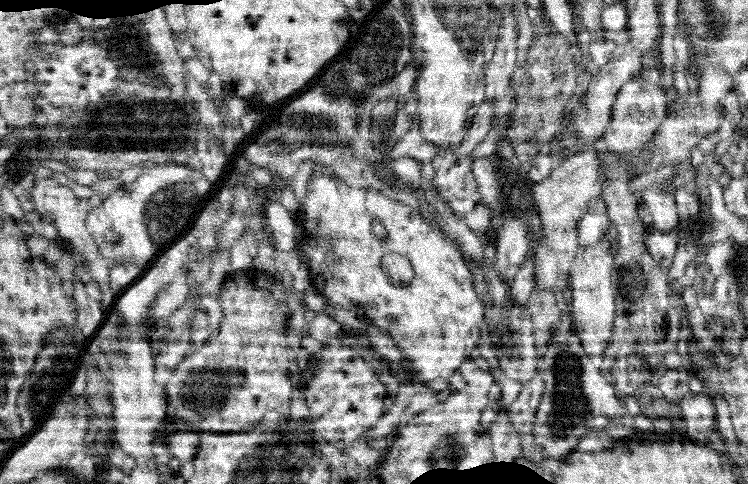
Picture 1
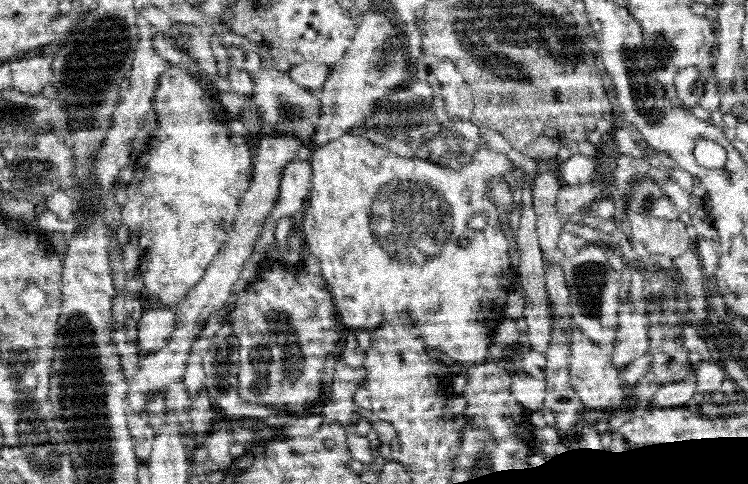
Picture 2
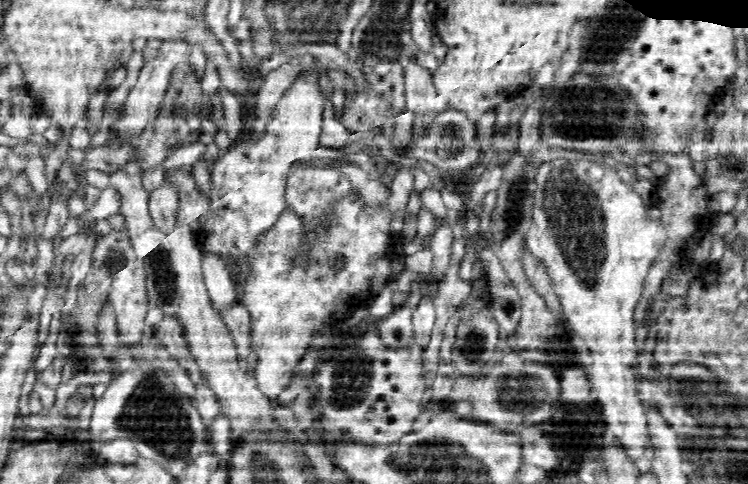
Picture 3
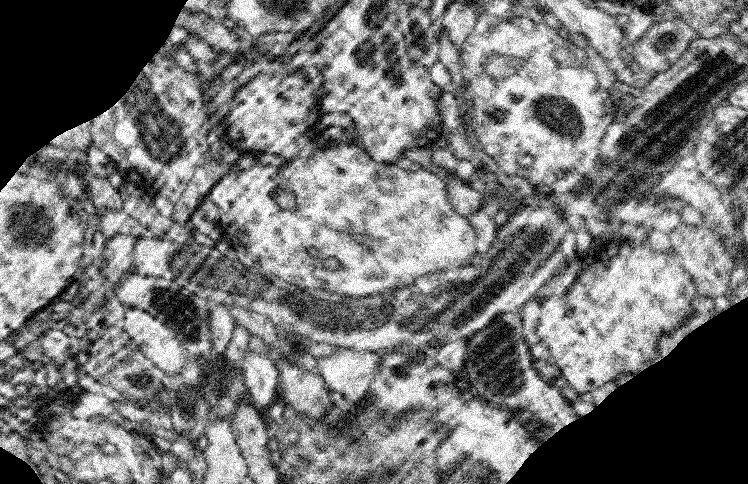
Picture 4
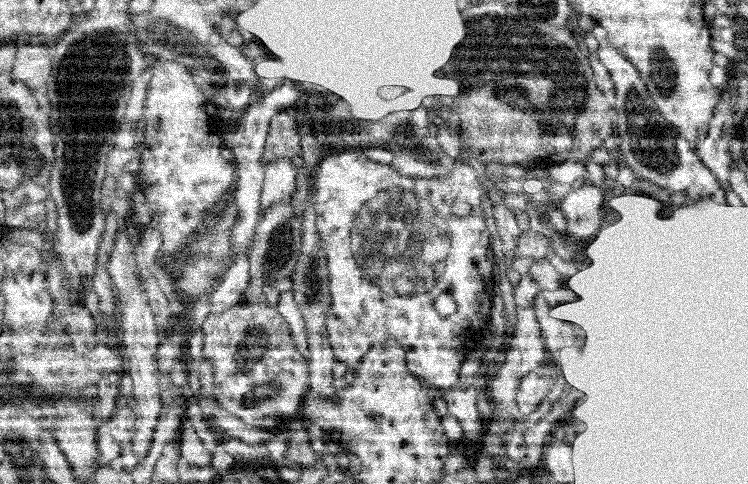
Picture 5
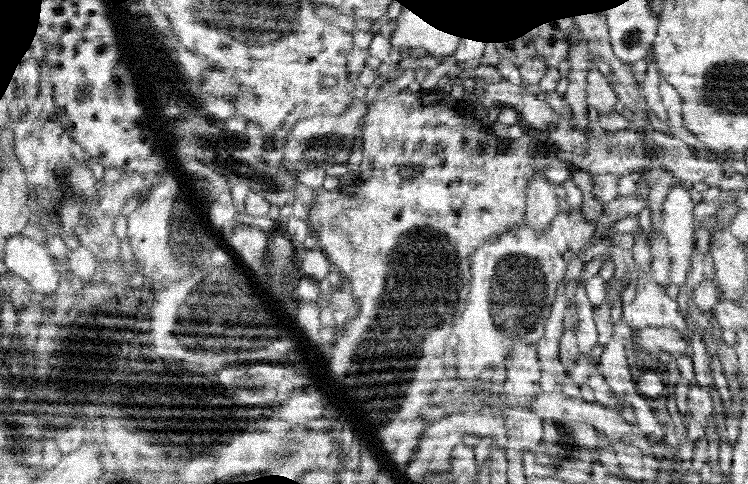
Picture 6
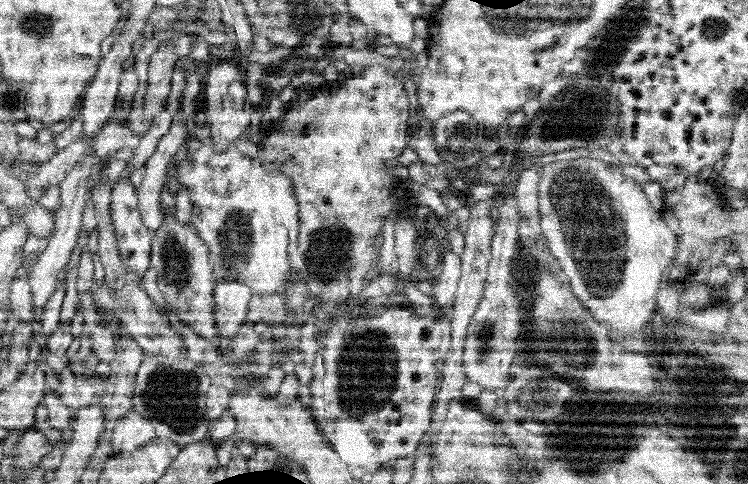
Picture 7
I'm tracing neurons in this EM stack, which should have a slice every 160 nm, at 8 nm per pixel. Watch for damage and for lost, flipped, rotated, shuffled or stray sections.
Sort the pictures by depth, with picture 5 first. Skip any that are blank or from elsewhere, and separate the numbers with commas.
5, 2, 4, 1, 3, 7, 6

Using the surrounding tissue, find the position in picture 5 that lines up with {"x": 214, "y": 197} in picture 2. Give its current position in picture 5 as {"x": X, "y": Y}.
{"x": 206, "y": 203}

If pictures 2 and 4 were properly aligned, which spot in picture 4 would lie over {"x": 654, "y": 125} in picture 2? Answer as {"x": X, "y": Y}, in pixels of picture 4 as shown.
{"x": 228, "y": 479}

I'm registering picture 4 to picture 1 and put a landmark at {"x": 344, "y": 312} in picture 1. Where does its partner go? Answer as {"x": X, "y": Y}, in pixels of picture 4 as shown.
{"x": 331, "y": 174}

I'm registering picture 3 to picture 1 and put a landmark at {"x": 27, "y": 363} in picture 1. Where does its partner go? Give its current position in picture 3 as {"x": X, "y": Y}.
{"x": 719, "y": 362}

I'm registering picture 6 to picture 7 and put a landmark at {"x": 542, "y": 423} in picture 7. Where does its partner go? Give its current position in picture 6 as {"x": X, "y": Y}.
{"x": 245, "y": 412}

